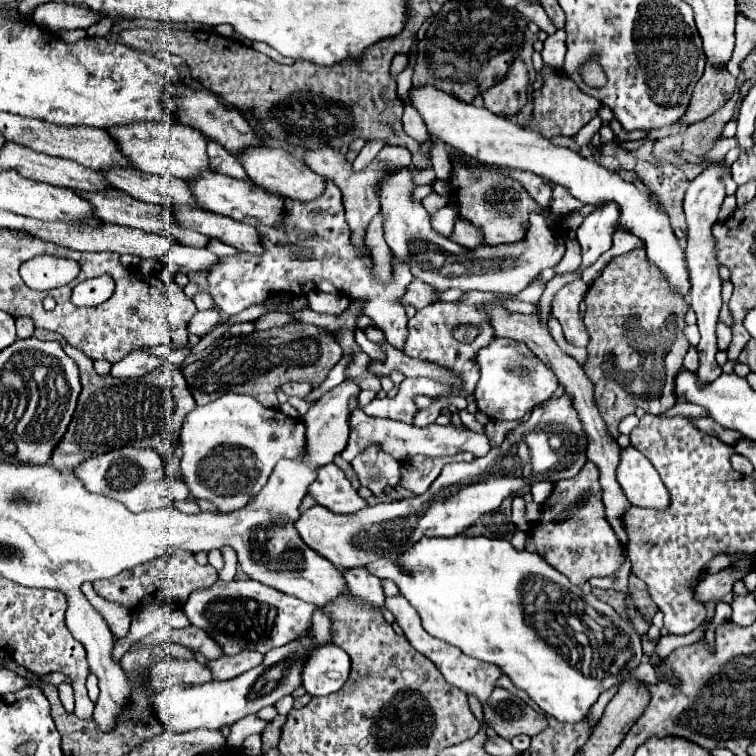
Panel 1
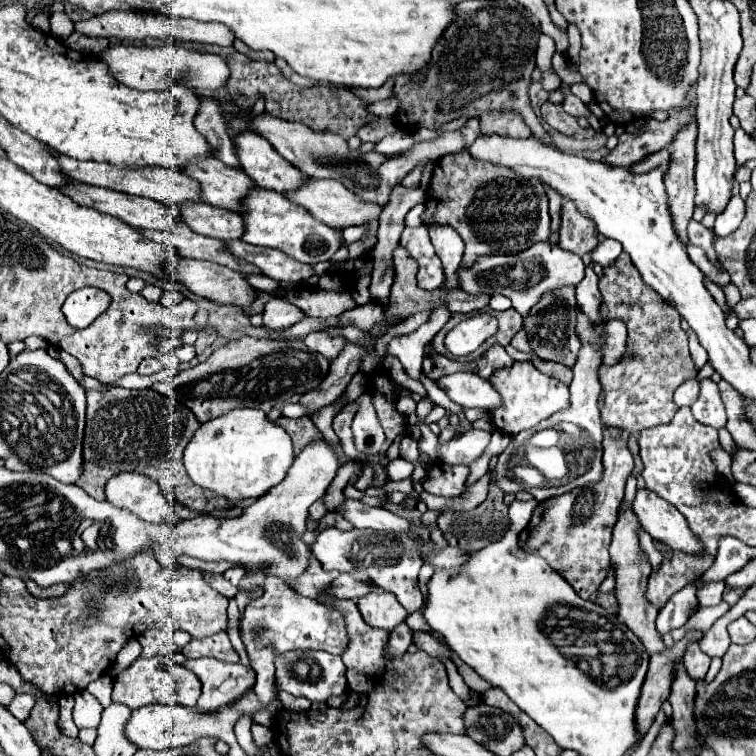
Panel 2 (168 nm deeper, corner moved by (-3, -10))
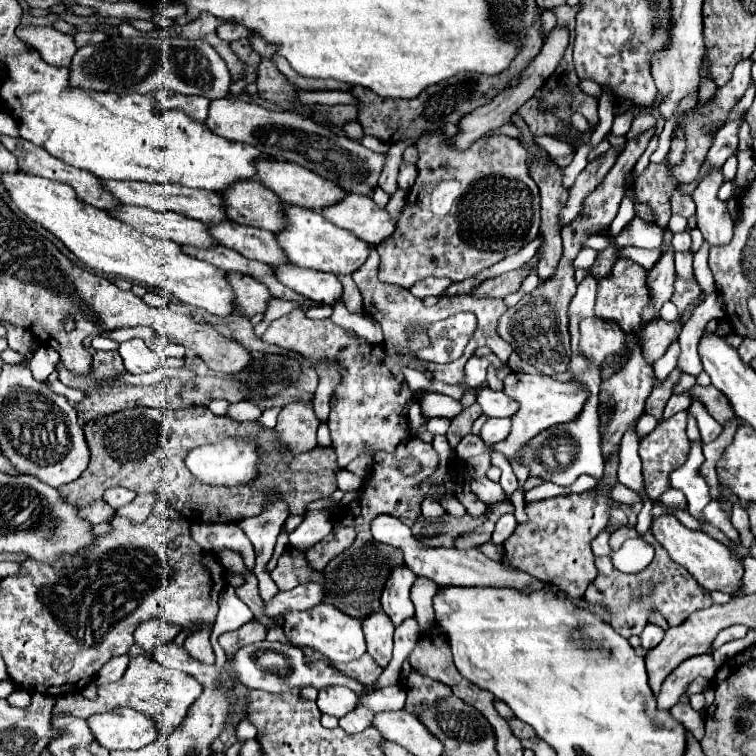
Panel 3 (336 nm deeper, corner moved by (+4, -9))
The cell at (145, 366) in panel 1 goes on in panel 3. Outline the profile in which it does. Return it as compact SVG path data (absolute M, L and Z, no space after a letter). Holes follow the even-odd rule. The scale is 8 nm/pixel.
M139 338L121 342L119 348L117 348L117 352L121 354L125 368L127 368L127 372L131 372L131 374L153 372L157 366L161 366L159 356L157 356L153 350L149 350L149 348L145 346L145 342L139 340Z

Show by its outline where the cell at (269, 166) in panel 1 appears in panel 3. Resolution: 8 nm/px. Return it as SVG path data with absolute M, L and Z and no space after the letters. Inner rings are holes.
M349 194L337 206L321 210L321 214L325 214L325 218L337 226L353 230L353 234L365 238L365 242L373 246L393 238L397 230L397 224L389 212L379 208L369 196L363 194Z

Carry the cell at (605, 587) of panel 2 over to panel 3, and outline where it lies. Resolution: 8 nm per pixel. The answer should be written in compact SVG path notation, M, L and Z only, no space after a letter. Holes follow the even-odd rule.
M605 528L597 538L595 538L591 543L591 548L595 556L608 555L611 552L609 546L609 538L611 533Z

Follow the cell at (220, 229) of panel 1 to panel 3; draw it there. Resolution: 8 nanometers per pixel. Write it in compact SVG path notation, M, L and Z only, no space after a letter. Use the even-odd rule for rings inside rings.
M279 266L275 270L279 282L311 300L317 300L327 306L343 302L343 284L333 274L305 270L299 266Z

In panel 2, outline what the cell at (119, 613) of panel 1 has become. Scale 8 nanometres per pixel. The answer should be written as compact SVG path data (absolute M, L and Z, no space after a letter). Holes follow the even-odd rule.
M128 639L128 643L124 643L124 647L116 657L116 663L112 667L112 677L118 675L122 669L126 669L138 655L140 655L140 643L136 639Z

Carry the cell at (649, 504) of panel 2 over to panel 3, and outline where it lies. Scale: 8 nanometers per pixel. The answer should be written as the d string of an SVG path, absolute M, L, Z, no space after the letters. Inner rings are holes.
M673 514L661 516L651 524L651 530L655 538L661 542L661 546L669 552L669 556L681 564L685 570L689 570L695 580L705 586L707 590L719 590L729 596L737 594L741 590L741 580L743 580L743 562L731 554L731 550L717 540L709 538L703 532L689 530L685 528Z

